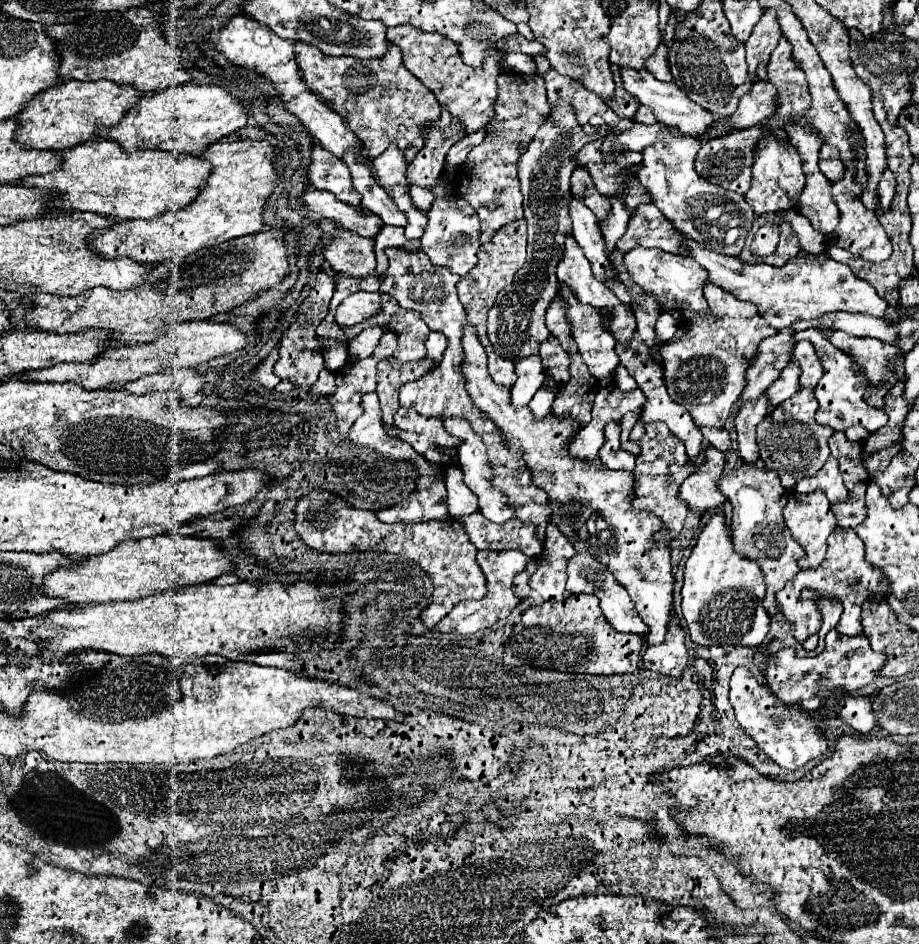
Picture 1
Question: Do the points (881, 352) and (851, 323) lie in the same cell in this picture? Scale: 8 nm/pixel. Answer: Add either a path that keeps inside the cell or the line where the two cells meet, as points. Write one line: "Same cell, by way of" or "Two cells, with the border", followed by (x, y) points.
Two cells, with the border (834, 331), (842, 330), (850, 335), (876, 338), (898, 346)

